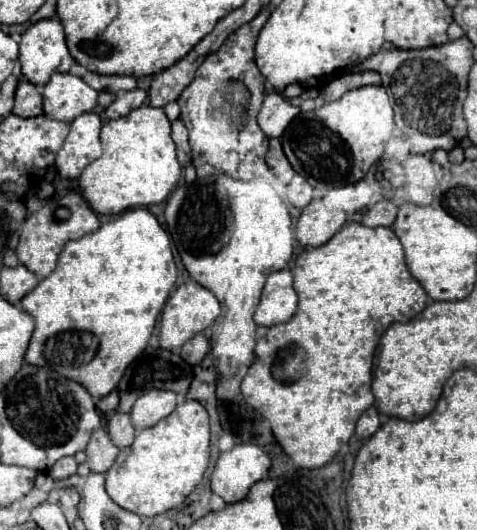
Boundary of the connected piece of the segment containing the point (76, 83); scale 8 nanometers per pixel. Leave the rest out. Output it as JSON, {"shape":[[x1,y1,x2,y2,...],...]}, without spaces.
{"shape":[[55,72,43,88,43,112,51,118,71,122,75,116,97,106,97,92,73,74]]}

